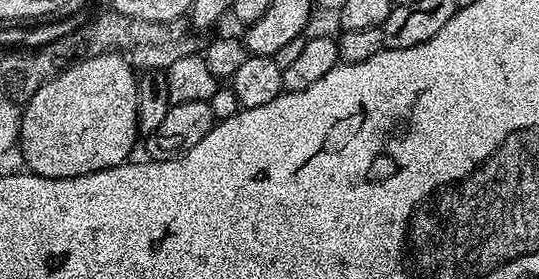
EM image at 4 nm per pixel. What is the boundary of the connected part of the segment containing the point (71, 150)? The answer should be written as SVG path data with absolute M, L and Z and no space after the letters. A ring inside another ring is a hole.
M108 51L104 55L79 59L40 85L33 97L26 100L20 115L17 146L22 147L22 159L30 166L27 168L35 175L63 179L96 173L127 162L133 156L130 154L134 151L134 142L140 139L138 80L135 68L123 55Z

